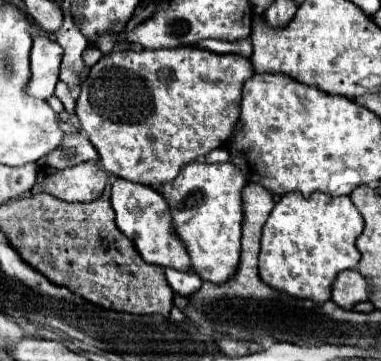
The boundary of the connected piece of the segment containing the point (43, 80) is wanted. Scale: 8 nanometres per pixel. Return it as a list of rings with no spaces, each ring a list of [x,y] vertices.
[[[35,36],[31,48],[31,82],[29,94],[35,98],[51,98],[59,80],[59,66],[63,60],[63,48],[47,36]]]

